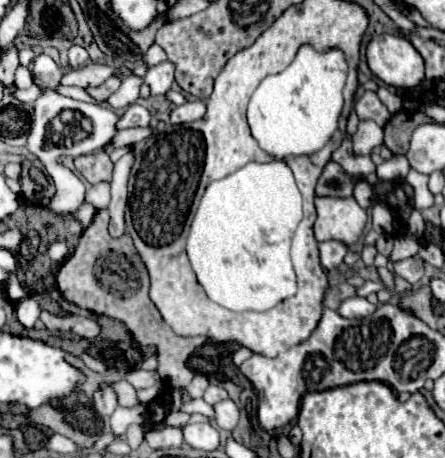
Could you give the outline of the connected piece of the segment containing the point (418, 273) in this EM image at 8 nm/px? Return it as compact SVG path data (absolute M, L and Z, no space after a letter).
M414 256L414 258L406 258L406 260L400 260L400 262L394 262L394 274L402 276L410 284L418 284L420 278L424 276L424 260Z

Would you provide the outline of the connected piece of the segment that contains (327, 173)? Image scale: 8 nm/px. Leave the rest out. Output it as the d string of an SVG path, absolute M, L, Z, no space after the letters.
M330 160L326 164L318 186L316 186L316 196L332 196L332 198L350 198L354 192L354 176L350 178L338 164Z

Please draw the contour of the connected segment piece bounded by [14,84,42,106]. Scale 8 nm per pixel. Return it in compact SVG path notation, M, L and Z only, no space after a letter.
M32 84L28 90L19 90L16 88L14 91L14 96L18 98L18 100L24 102L26 106L32 106L34 100L36 100L40 94L42 94L42 88L40 88L38 84Z

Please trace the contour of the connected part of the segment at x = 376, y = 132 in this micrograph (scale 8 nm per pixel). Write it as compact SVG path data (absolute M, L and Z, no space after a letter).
M366 120L358 124L358 132L352 136L354 152L356 154L370 154L376 146L384 144L384 132L374 120Z

